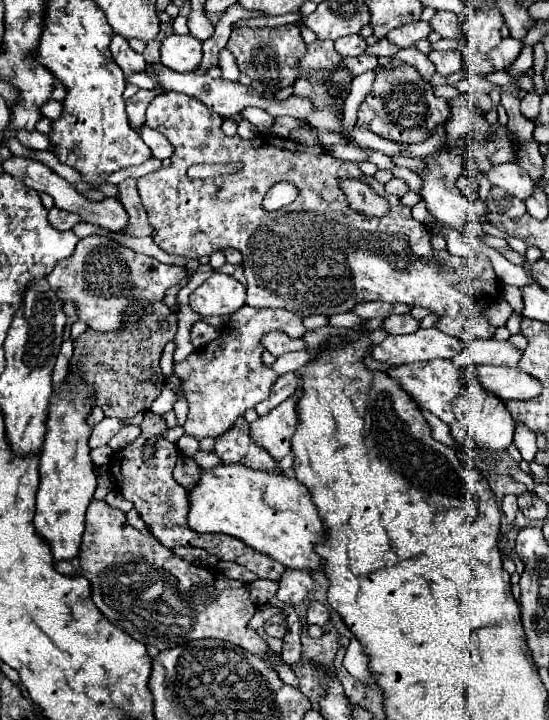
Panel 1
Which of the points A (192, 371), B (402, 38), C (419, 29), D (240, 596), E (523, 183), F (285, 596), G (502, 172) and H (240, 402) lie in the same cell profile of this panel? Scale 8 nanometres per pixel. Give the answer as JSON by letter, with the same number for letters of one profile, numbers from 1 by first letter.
{"A":1,"B":2,"C":2,"D":3,"E":4,"F":5,"G":4,"H":1}

